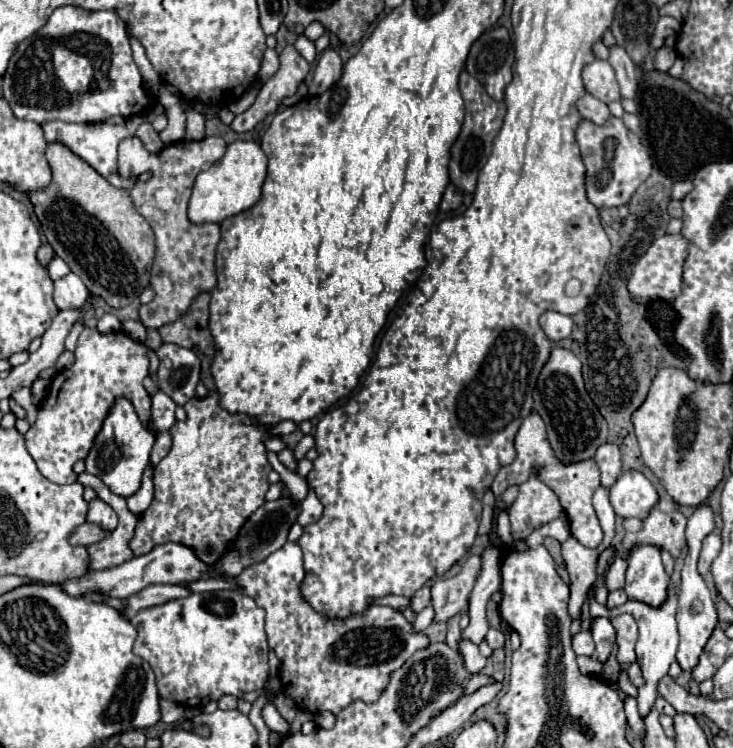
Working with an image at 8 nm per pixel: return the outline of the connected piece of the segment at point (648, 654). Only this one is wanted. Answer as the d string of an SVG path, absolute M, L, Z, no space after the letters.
M669 587L667 599L659 607L651 607L651 605L641 603L637 599L629 599L625 605L615 607L615 609L607 609L607 607L599 605L595 599L591 599L591 603L589 603L591 617L597 617L597 615L611 617L613 613L631 613L635 617L637 625L639 625L639 639L637 639L637 645L635 645L635 653L637 653L637 663L641 665L643 677L647 681L643 687L639 687L639 697L637 697L641 717L645 717L651 711L651 707L653 707L653 703L657 699L657 683L659 683L659 679L663 675L667 675L669 665L675 661L677 643L679 643L679 633L677 633L677 623L675 623L675 611L677 611L677 593L675 593L673 587Z

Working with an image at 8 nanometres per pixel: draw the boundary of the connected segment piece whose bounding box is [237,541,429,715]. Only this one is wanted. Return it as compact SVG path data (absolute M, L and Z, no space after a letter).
M287 541L283 549L271 553L263 565L247 569L237 581L243 593L267 613L267 639L281 659L279 679L285 695L293 697L305 711L333 711L335 715L353 699L377 701L389 681L389 673L399 669L417 649L427 647L429 639L423 633L415 633L411 623L391 607L369 607L345 619L321 615L301 595L303 577L303 551L299 543Z

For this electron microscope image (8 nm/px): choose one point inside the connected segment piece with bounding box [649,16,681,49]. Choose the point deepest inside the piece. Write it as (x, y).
(667, 25)

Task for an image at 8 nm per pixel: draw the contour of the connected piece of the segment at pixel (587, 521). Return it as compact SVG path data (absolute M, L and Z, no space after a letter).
M535 411L529 417L523 419L523 423L521 423L521 427L517 431L517 437L515 437L515 451L517 451L515 461L511 465L503 467L497 473L495 481L493 481L491 491L495 493L495 497L503 495L503 491L507 487L511 487L511 485L525 483L531 477L531 471L537 471L537 477L559 497L563 513L567 515L567 521L569 521L571 535L581 545L585 545L589 549L597 549L601 545L601 541L603 541L603 529L601 529L597 513L595 513L595 509L591 505L591 497L593 497L595 489L601 485L599 467L597 467L595 459L585 459L585 461L577 461L577 463L561 463L555 457L555 451L551 449L551 443L547 439L545 421Z

